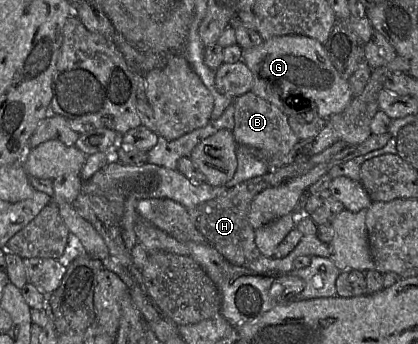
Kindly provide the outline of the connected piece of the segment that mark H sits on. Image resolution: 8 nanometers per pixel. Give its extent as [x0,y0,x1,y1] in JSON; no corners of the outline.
[188,161,304,267]

